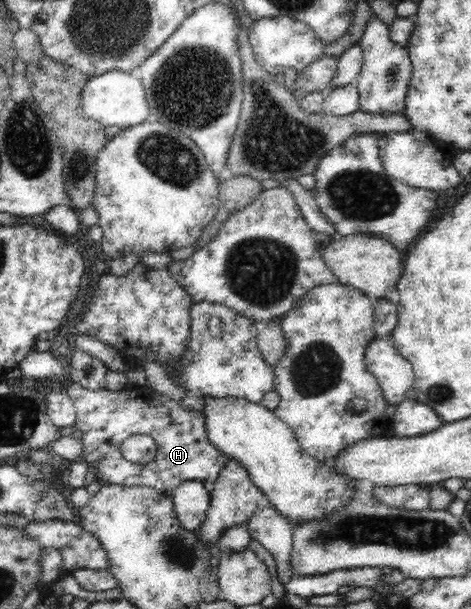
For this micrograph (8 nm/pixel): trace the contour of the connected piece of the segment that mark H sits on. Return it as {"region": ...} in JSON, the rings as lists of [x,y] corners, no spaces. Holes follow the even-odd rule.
{"region":[[[72,381],[72,384],[67,389],[68,397],[76,409],[75,430],[71,436],[81,439],[83,448],[80,456],[86,461],[87,466],[91,462],[96,462],[97,474],[100,474],[102,466],[106,466],[106,470],[102,470],[102,474],[104,474],[102,478],[105,479],[96,479],[100,484],[122,483],[122,485],[144,485],[151,486],[160,492],[170,493],[186,481],[202,481],[208,485],[215,481],[226,456],[207,437],[203,412],[182,408],[178,401],[170,400],[167,396],[157,394],[147,389],[147,387],[135,388],[128,386],[118,390],[118,392],[107,389],[92,391],[84,388],[83,385],[74,384],[74,381]],[[133,434],[146,434],[152,437],[157,444],[155,457],[145,465],[136,465],[127,462],[120,452],[122,442]]]}

